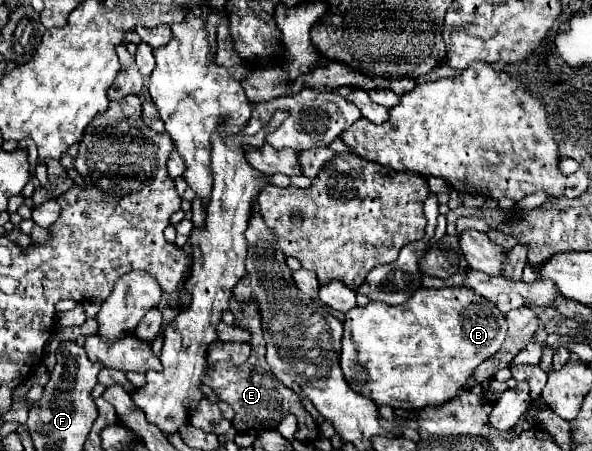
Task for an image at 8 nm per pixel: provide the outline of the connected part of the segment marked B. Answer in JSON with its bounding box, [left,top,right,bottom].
[341,286,507,408]

